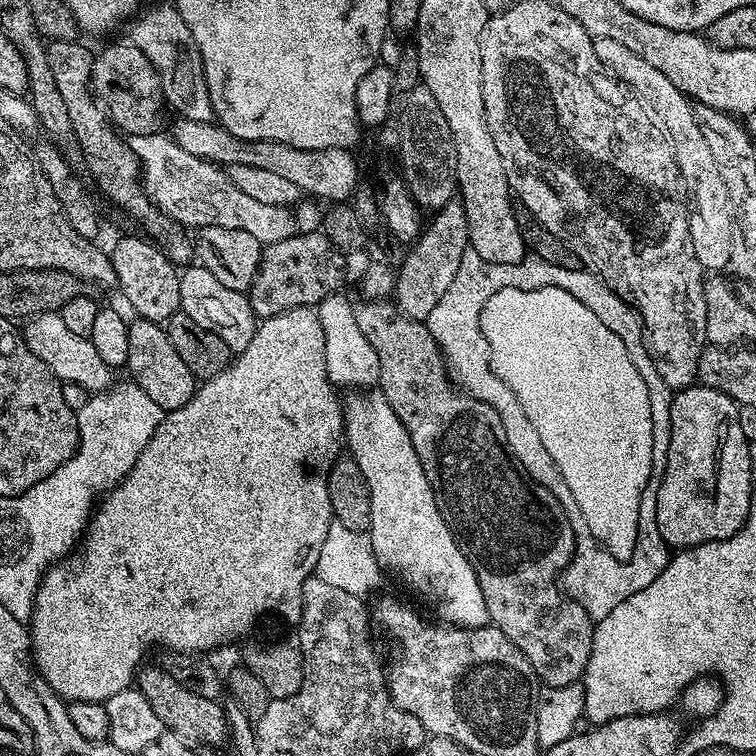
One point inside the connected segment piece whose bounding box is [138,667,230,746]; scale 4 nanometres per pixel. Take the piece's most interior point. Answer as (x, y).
(202, 721)

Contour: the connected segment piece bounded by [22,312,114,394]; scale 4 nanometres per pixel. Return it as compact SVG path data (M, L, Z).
M43 312L31 317L25 324L28 325L23 325L22 335L26 346L34 354L38 354L38 358L42 358L46 366L50 366L52 373L61 382L82 386L89 394L105 391L113 383L113 369L109 368L106 362L102 362L98 350L94 350L92 341L86 336L73 334L62 323L59 312Z

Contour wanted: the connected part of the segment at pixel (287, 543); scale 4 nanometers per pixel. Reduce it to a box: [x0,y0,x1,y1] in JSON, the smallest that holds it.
[30,308,344,702]

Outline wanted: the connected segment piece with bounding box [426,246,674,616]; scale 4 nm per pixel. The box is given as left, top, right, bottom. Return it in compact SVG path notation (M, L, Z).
M469 246L462 254L462 262L458 265L458 274L454 274L454 282L450 282L450 290L446 290L446 294L442 294L442 300L438 302L438 306L434 306L434 310L430 310L426 323L430 334L440 347L440 355L444 358L451 379L475 400L486 402L490 406L494 406L494 410L498 410L498 418L502 418L502 430L506 430L506 442L511 448L512 456L517 464L532 477L535 483L546 486L546 490L550 490L550 494L554 494L554 498L558 498L558 502L566 510L566 518L570 518L570 526L576 535L576 543L584 544L584 552L580 552L580 556L588 556L588 560L580 560L580 572L588 572L588 580L592 580L592 613L596 613L596 616L604 616L610 610L614 610L614 606L618 606L618 602L626 602L626 598L630 598L630 594L632 594L632 588L646 590L644 580L654 582L654 578L658 578L660 564L668 564L664 561L664 552L660 552L660 556L656 556L656 548L652 548L652 540L636 540L636 549L632 556L636 560L644 560L644 568L640 568L640 576L636 576L636 572L632 572L632 568L628 568L628 560L616 560L607 550L600 547L594 534L590 534L590 526L586 526L586 518L582 518L582 510L578 510L578 502L574 502L574 494L570 494L570 486L566 486L566 478L562 478L562 470L558 470L554 458L550 458L550 454L546 454L546 446L542 446L542 438L538 438L538 430L534 430L534 422L530 422L530 418L526 418L526 410L522 410L522 402L518 402L518 394L514 394L514 390L510 390L510 386L506 386L506 382L502 382L502 378L498 378L496 371L490 367L489 361L486 359L488 343L480 329L480 315L484 309L484 301L494 294L498 294L498 290L507 288L538 290L546 286L554 286L574 294L574 298L578 298L578 302L582 302L582 306L594 310L594 315L605 326L610 326L610 330L614 330L614 334L618 334L618 338L622 338L634 366L638 366L638 374L642 374L642 382L646 382L646 394L650 394L650 422L654 434L652 480L658 482L666 470L666 454L670 446L670 406L674 392L673 389L666 386L666 382L662 382L662 374L658 374L658 366L654 366L652 356L648 353L648 347L644 344L644 323L641 322L635 308L626 303L618 294L614 294L614 290L610 290L610 286L603 284L592 271L585 270L583 267L558 266L535 254L525 255L524 259L519 260L517 264L495 264L483 260Z

